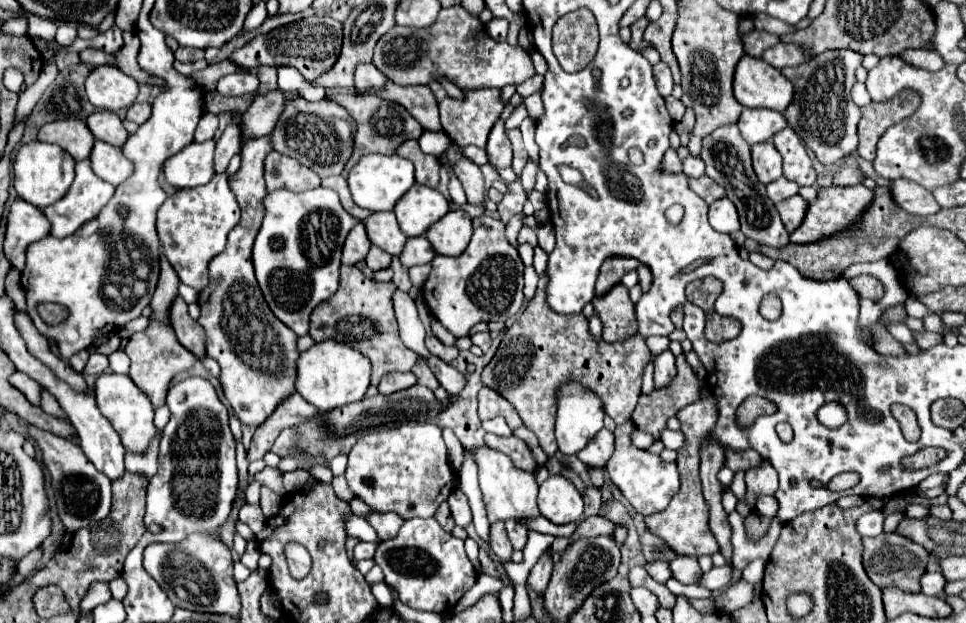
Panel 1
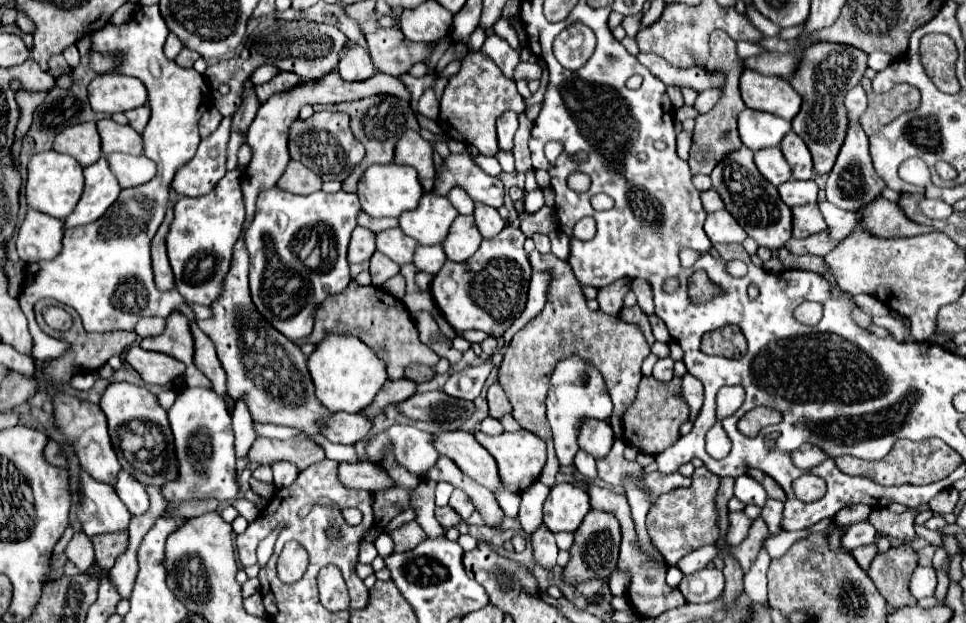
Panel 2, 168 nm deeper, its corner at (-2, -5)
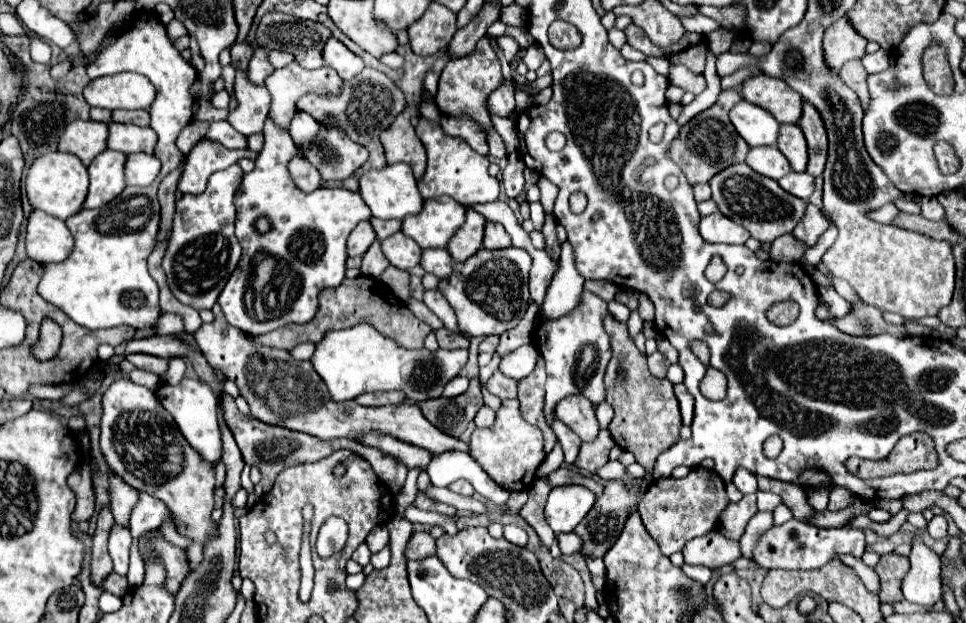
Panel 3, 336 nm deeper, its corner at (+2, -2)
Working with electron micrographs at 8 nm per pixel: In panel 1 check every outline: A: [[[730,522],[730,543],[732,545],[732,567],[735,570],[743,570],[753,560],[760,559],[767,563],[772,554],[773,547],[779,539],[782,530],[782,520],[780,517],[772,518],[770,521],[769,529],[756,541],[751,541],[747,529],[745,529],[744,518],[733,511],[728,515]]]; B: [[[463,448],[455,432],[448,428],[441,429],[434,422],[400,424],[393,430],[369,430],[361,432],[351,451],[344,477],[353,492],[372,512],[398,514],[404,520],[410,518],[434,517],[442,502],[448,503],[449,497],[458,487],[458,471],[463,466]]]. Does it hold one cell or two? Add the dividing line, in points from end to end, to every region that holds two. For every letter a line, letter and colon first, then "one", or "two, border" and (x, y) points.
A: one
B: two, border (442, 429), (440, 435), (446, 447), (448, 461), (457, 473)

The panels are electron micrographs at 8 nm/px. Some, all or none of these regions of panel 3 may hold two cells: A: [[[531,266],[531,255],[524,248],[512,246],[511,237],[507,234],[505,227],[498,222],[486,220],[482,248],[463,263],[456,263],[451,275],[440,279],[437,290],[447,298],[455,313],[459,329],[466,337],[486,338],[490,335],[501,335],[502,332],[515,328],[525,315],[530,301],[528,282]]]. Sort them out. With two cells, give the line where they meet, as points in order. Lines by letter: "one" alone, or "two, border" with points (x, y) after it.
A: two, border (511, 246), (497, 249), (482, 247)

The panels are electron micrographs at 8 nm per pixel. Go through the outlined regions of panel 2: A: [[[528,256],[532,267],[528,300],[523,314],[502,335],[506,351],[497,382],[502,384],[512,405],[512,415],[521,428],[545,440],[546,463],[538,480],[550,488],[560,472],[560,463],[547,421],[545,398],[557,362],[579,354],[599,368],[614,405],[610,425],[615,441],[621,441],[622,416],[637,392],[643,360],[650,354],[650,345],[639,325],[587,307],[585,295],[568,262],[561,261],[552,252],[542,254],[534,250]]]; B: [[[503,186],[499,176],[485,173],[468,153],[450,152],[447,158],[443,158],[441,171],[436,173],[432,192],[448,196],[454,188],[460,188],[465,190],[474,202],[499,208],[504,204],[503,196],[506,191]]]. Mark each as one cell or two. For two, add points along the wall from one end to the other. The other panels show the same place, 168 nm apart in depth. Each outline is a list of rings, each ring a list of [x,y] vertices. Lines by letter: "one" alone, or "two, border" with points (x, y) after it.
A: two, border (532, 272), (546, 270), (551, 275), (546, 301), (542, 310), (506, 344)
B: one

